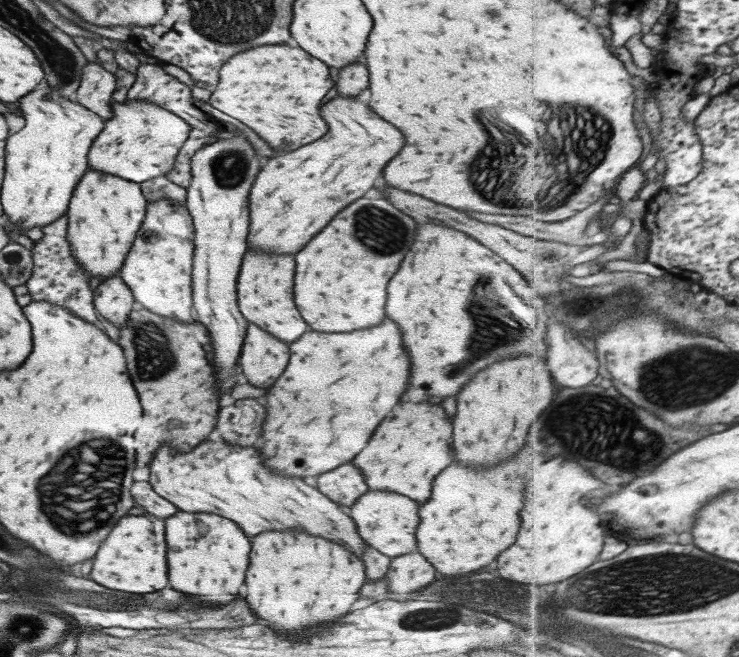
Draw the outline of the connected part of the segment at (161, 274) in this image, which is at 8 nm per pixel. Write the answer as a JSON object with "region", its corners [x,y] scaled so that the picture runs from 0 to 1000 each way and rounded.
{"region":[[[218,301],[198,311],[189,347],[158,414],[172,434],[185,466],[210,481],[257,492],[261,486],[258,409],[263,347],[260,332],[246,309]]]}

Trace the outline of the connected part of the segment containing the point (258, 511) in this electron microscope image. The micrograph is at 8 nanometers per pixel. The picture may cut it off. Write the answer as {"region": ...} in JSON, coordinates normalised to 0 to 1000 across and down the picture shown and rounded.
{"region":[[[276,668],[256,689],[237,689],[218,679],[200,706],[200,734],[177,737],[177,755],[196,779],[222,791],[245,779],[291,782],[317,795],[337,819],[359,808],[413,808],[424,817],[442,819],[488,848],[491,826],[467,775],[432,749],[422,734],[376,723],[355,703],[345,682],[313,679]]]}

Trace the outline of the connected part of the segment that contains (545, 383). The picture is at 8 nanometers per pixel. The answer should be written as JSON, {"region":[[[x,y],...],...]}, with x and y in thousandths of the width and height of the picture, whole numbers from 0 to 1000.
{"region":[[[716,542],[683,545],[648,563],[648,569],[643,569],[643,575],[637,575],[618,600],[610,673],[616,682],[616,700],[629,709],[651,709],[670,706],[697,691],[710,673],[719,639],[727,639],[729,651],[735,624],[740,624],[751,609],[748,578],[737,548]]]}

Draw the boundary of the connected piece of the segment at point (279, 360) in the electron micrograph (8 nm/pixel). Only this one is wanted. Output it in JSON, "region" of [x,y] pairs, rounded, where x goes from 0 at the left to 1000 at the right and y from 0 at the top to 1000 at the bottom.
{"region":[[[336,490],[322,556],[334,583],[345,591],[361,592],[388,557],[390,524]]]}

